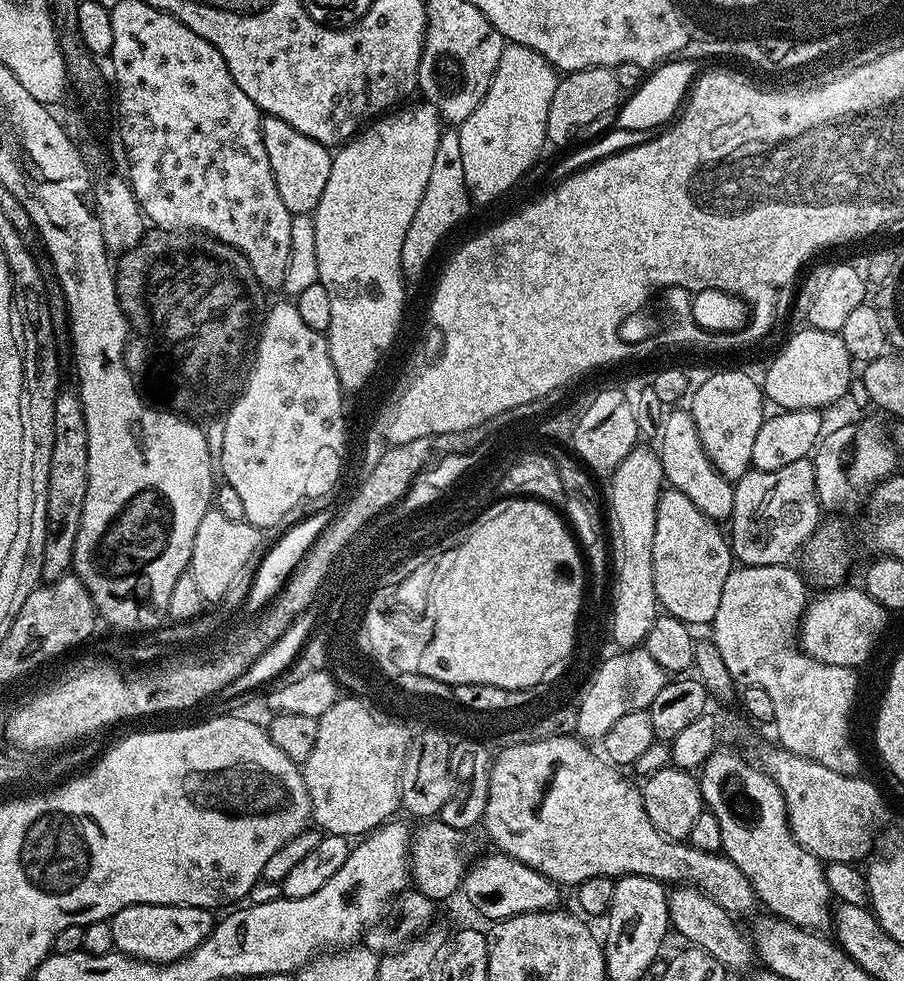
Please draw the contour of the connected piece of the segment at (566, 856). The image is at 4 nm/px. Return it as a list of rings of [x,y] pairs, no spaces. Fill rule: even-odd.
[[[571,734],[550,737],[540,741],[526,741],[522,744],[514,744],[508,747],[504,746],[500,748],[500,753],[495,753],[492,761],[492,769],[490,770],[490,794],[486,802],[482,828],[488,831],[489,838],[496,843],[493,845],[499,851],[504,852],[507,856],[514,858],[518,862],[522,862],[526,866],[530,866],[534,870],[538,870],[543,876],[550,878],[555,884],[561,886],[567,886],[567,884],[575,886],[586,882],[586,878],[598,878],[599,876],[610,876],[613,878],[622,876],[649,876],[655,880],[667,882],[672,886],[691,886],[697,888],[699,892],[704,892],[710,898],[714,898],[714,902],[718,902],[718,906],[722,906],[725,910],[733,914],[748,912],[752,907],[757,907],[758,899],[756,891],[750,886],[746,874],[742,874],[742,870],[738,870],[738,866],[734,866],[734,862],[730,862],[728,856],[720,852],[703,852],[692,847],[687,842],[673,842],[665,838],[662,834],[658,834],[658,830],[654,830],[654,822],[650,822],[650,818],[646,814],[646,806],[644,805],[644,797],[641,789],[637,785],[635,788],[620,773],[623,771],[619,767],[613,766],[607,759],[601,758],[599,755],[596,757],[587,747],[591,748],[583,739]]]

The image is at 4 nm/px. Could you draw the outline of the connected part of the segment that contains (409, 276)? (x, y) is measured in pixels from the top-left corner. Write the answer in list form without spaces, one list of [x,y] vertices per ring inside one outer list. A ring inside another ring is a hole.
[[[444,130],[440,133],[438,151],[434,153],[434,166],[430,169],[430,178],[426,182],[426,194],[422,194],[422,202],[418,202],[418,210],[414,210],[414,218],[410,221],[410,230],[406,230],[406,242],[402,242],[402,270],[405,281],[416,280],[428,268],[436,247],[448,236],[448,231],[455,224],[464,220],[468,212],[470,197],[466,178],[462,174],[462,145],[458,142],[458,131]]]

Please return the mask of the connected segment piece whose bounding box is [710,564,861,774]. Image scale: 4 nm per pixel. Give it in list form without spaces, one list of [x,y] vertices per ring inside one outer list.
[[[788,564],[733,567],[732,573],[726,578],[726,586],[722,586],[718,614],[714,614],[710,625],[710,639],[716,644],[719,654],[722,654],[726,669],[737,685],[753,684],[770,694],[774,702],[772,724],[780,739],[777,740],[779,747],[798,754],[803,760],[830,766],[830,770],[856,774],[861,771],[860,756],[848,737],[848,719],[852,716],[852,703],[856,700],[857,673],[850,668],[818,662],[800,651],[794,643],[794,633],[810,599],[805,577],[797,569],[796,572]]]

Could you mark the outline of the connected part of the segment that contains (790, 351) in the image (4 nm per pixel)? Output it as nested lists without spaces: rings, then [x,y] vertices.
[[[807,326],[801,327],[801,332],[796,332],[780,348],[780,353],[773,360],[767,361],[766,380],[763,385],[765,397],[772,400],[780,410],[790,408],[814,408],[824,410],[827,404],[832,404],[835,400],[844,400],[848,394],[848,388],[853,382],[854,361],[850,350],[846,350],[846,342],[842,342],[839,332],[827,332]]]

